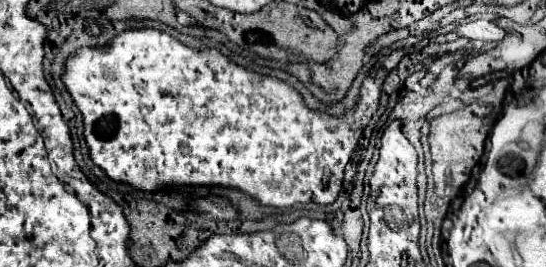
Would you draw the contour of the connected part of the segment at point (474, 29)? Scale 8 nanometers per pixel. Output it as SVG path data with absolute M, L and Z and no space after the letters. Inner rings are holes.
M472 21L466 25L460 25L460 33L466 39L478 39L478 41L502 41L506 37L506 31L500 29L496 23L490 21Z

